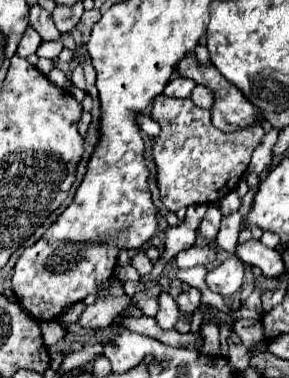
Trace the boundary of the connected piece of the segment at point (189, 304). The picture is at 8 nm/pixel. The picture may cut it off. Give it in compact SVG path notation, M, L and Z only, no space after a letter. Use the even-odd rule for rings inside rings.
M189 288L189 292L183 292L183 294L177 298L177 304L179 304L181 314L185 314L185 312L195 312L195 310L201 306L201 290L199 290L199 288Z

